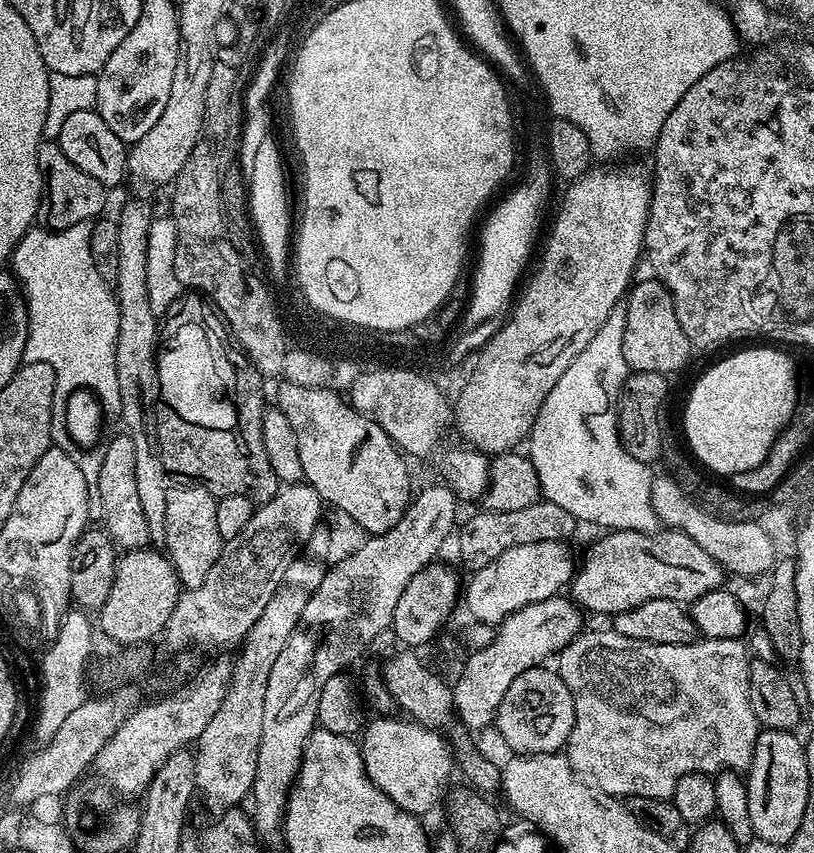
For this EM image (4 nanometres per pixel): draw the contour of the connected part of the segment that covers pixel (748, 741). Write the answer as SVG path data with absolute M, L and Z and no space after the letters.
M613 630L587 632L570 641L558 654L558 661L560 660L558 671L564 679L564 685L570 690L576 711L576 721L570 730L570 738L566 745L566 755L575 772L580 773L606 794L617 798L641 796L642 798L668 800L674 794L674 786L678 784L678 778L686 774L691 772L716 774L721 770L731 770L740 774L750 766L758 725L754 718L754 710L750 710L750 694L748 693L750 652L740 640L697 638L689 644L655 644L650 641L636 641L634 638L623 637L622 634Z

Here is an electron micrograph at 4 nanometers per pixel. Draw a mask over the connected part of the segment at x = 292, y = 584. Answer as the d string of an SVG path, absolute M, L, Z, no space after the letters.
M297 558L286 570L274 598L266 602L266 610L262 610L258 622L244 636L240 653L232 660L232 685L226 690L226 698L195 742L196 791L212 814L227 812L249 799L258 766L258 746L262 742L262 710L266 707L270 670L278 654L282 654L286 638L294 634L306 602L322 586L326 571L325 565L311 564L304 559Z

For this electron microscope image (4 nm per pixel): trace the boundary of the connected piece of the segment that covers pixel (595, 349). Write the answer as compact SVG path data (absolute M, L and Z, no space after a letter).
M617 306L606 322L602 322L598 334L586 342L586 350L582 350L582 354L570 362L566 374L554 382L554 390L546 394L546 402L542 402L542 410L538 410L538 418L527 437L526 452L537 470L543 499L554 502L554 506L562 506L562 510L566 510L566 514L576 521L597 524L604 528L600 530L654 532L657 531L658 521L652 505L653 469L638 462L638 458L625 450L618 431L620 394L630 375L628 363L622 354L622 334L625 330L626 314L623 307Z

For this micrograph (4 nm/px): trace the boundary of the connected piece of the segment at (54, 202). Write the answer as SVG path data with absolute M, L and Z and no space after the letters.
M45 139L38 146L38 170L42 185L40 212L42 220L44 216L43 223L49 229L59 230L75 224L86 224L105 215L104 207L108 204L109 193L98 182L98 178L90 178L90 174L78 170L78 166L74 166L74 162L62 154L55 139Z

